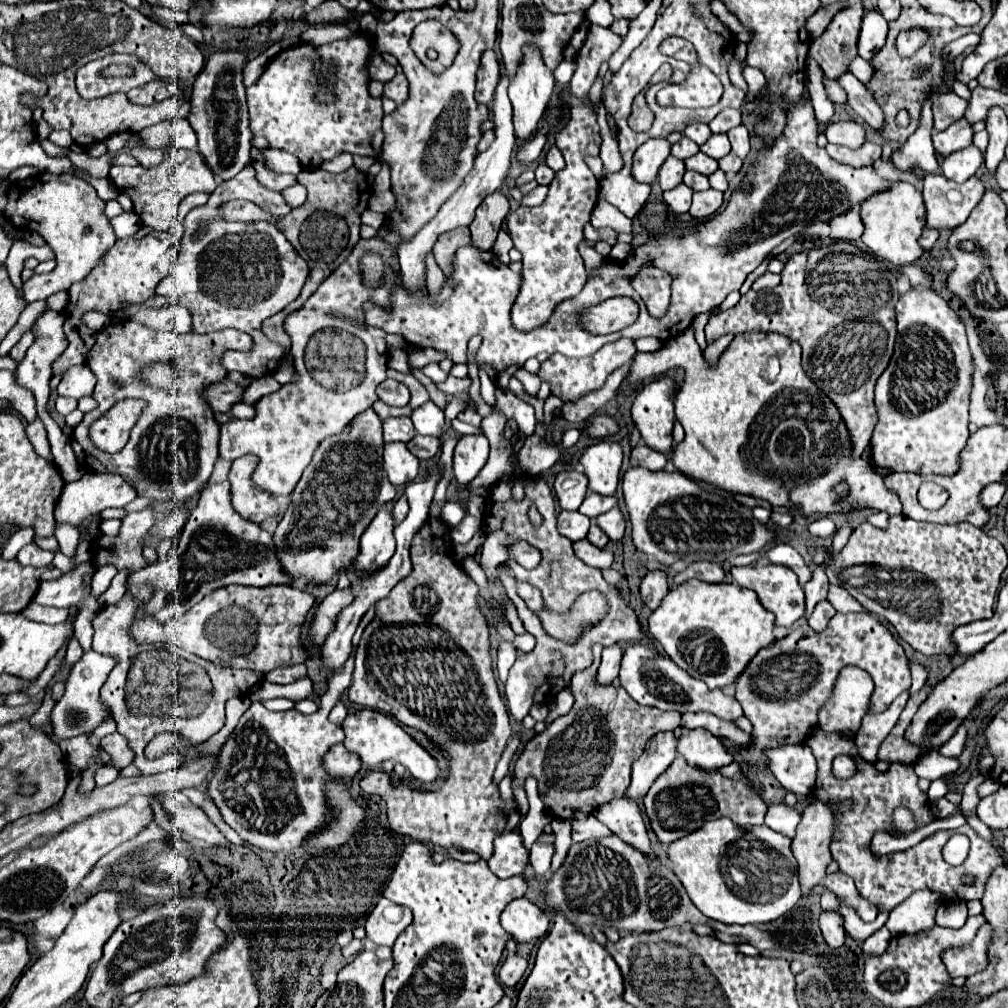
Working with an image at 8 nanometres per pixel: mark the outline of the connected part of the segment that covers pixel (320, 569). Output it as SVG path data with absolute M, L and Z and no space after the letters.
M372 409L360 413L344 429L342 435L324 439L324 443L320 443L312 463L306 467L302 479L292 491L290 505L274 531L274 543L278 549L280 565L284 567L286 575L292 575L290 585L294 585L296 581L304 581L306 585L322 585L340 571L352 567L352 559L356 559L360 551L360 535L366 531L378 509L384 503L392 501L392 483L388 481L382 469L382 449L382 421Z

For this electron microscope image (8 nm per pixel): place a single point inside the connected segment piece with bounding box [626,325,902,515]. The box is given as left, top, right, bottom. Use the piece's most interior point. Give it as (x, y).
(751, 422)

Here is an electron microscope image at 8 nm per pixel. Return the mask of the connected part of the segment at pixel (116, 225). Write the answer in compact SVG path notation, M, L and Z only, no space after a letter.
M132 211L132 213L122 213L122 215L114 217L110 223L112 223L112 229L118 237L126 237L136 231L136 223L140 223L140 217Z

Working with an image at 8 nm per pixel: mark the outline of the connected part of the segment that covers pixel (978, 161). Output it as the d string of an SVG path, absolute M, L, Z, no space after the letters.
M974 145L966 147L966 149L960 149L952 155L948 155L944 161L942 161L942 173L956 181L956 183L964 183L968 177L972 177L976 173L976 169L984 163L982 159L982 151L976 149Z

